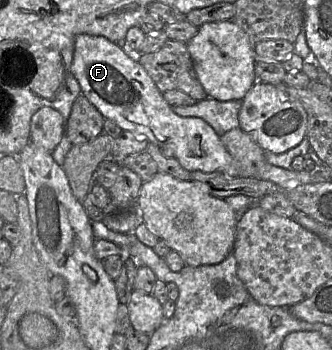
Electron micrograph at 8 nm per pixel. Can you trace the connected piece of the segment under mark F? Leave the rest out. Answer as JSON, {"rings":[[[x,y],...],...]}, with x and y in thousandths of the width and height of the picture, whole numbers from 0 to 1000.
{"rings":[[[232,100],[214,194],[244,266],[316,340],[343,346],[367,371],[392,374],[476,420],[512,417],[524,451],[572,491],[660,489],[696,506],[723,506],[717,466],[645,369],[605,337],[527,326],[434,191],[395,169],[355,123],[310,103]]]}

